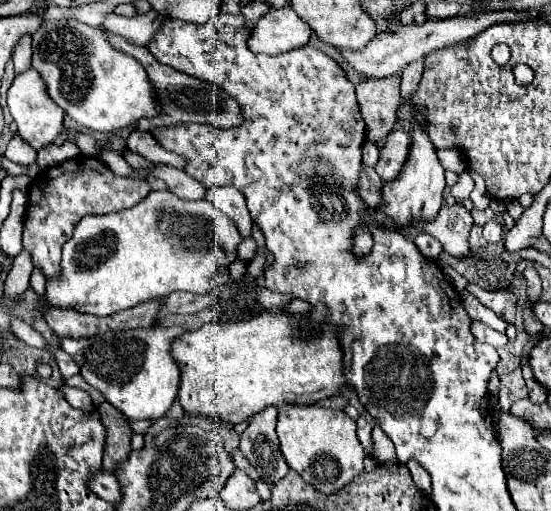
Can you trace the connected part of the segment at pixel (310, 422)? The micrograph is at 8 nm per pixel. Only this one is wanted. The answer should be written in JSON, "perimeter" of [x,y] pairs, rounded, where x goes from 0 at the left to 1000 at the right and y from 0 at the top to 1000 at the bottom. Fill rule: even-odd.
{"perimeter":[[[510,789],[503,800],[503,855],[510,863],[510,883],[525,914],[575,961],[590,969],[612,965],[659,922],[662,883],[648,859],[644,824],[626,804],[539,789]]]}

